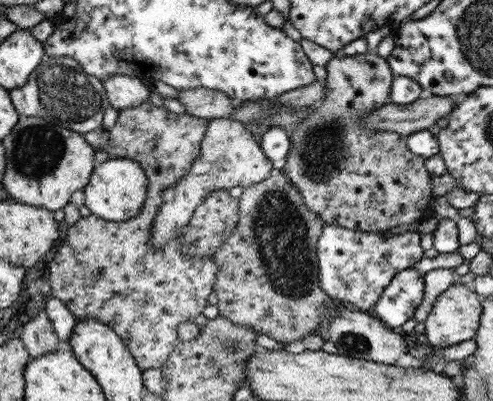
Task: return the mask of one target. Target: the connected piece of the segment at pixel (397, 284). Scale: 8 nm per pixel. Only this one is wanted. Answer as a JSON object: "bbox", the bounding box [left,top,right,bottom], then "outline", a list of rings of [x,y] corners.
{"bbox":[372,267,425,329],"outline":[[[411,267],[399,271],[383,290],[372,313],[389,329],[399,328],[414,317],[416,307],[423,302],[424,290],[425,282],[419,270]]]}

